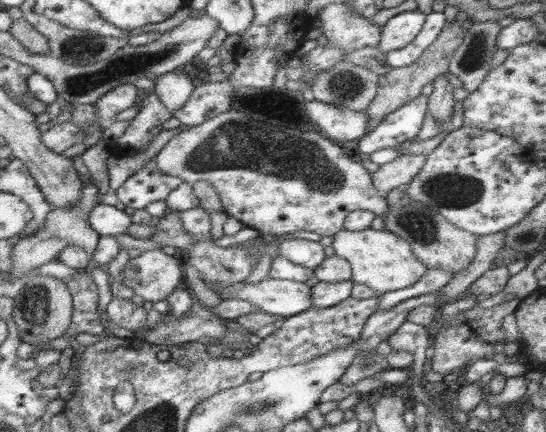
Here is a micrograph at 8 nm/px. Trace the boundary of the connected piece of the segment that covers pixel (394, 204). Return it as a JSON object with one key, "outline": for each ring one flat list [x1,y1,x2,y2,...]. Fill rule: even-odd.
{"outline":[[395,187,384,196,386,198,386,209,382,214,383,228,410,244,411,253,428,270,422,278,419,278,411,286,385,292,378,296,379,303,377,303,377,309,375,310,389,310,389,308,407,300,407,298,415,298,415,296,423,296,423,294,427,295,439,291,452,280,455,273,467,268,476,253,476,236,474,234,448,223,446,218,443,218,433,209,428,209,417,201,411,200,406,195,405,189,405,187]]}

